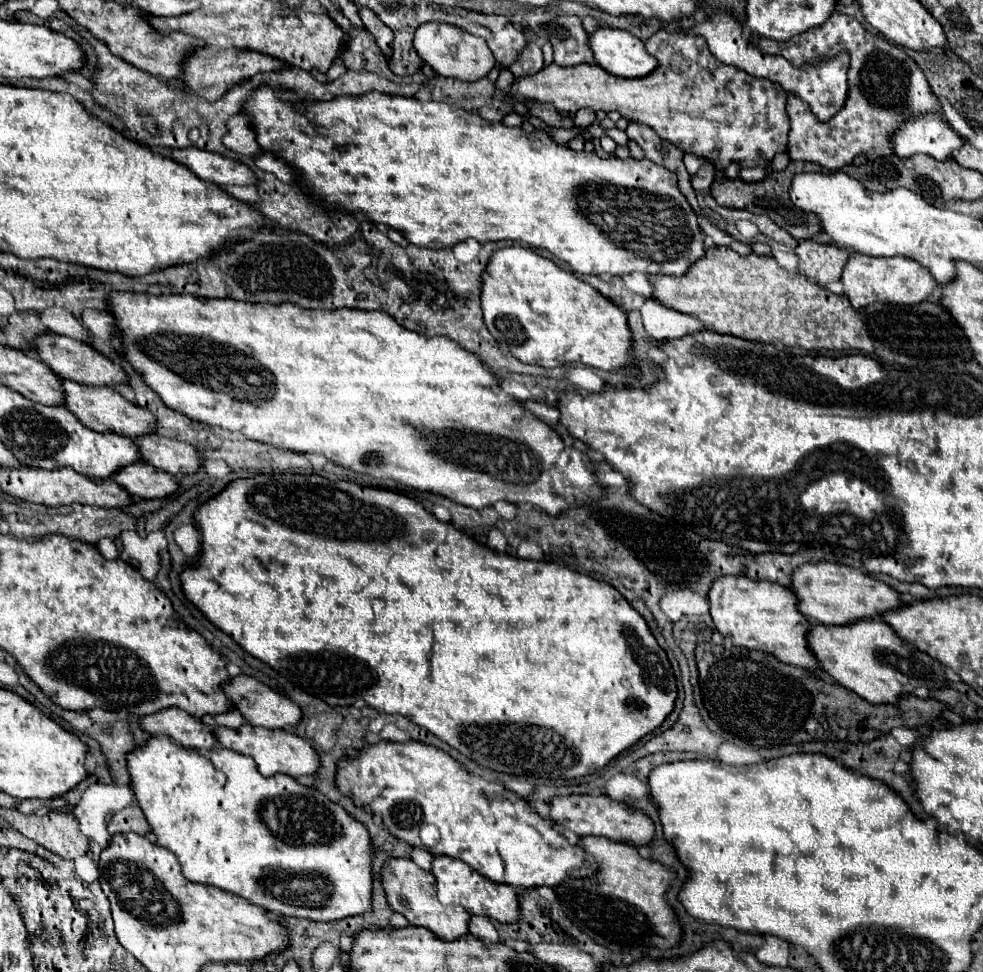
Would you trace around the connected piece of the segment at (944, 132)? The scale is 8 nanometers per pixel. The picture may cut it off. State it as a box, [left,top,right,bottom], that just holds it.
[894,114,962,160]

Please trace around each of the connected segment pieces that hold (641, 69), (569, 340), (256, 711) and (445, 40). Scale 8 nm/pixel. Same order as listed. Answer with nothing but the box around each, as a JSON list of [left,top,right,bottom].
[[588,26,656,78],[480,246,632,372],[222,676,300,729],[414,22,496,80]]

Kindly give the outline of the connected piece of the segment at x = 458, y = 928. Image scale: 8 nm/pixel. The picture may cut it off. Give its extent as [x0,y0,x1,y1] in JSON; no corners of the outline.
[382,858,470,940]

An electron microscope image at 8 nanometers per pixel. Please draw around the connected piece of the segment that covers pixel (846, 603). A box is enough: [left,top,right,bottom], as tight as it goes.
[790,562,898,624]

